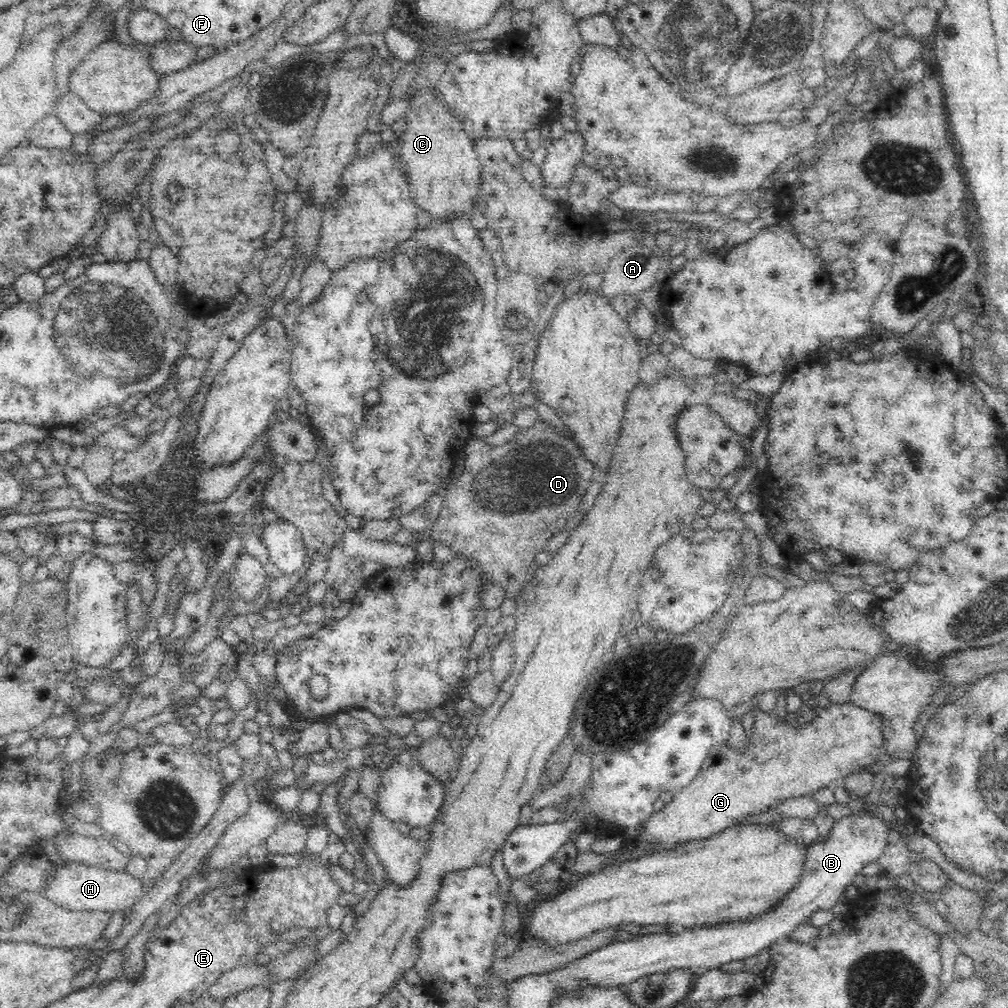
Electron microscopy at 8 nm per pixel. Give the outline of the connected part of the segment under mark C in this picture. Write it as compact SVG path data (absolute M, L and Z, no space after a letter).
M420 89L409 97L406 130L399 135L400 158L409 180L413 201L434 219L450 215L471 216L474 202L479 201L482 168L475 153L474 141L462 123L446 107L438 89Z

